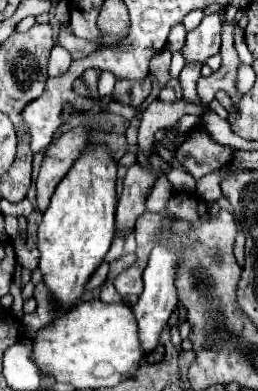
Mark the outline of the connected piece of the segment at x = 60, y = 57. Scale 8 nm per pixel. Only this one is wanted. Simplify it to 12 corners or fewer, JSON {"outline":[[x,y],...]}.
{"outline":[[60,45],[52,49],[48,75],[58,77],[70,67],[70,53]]}

